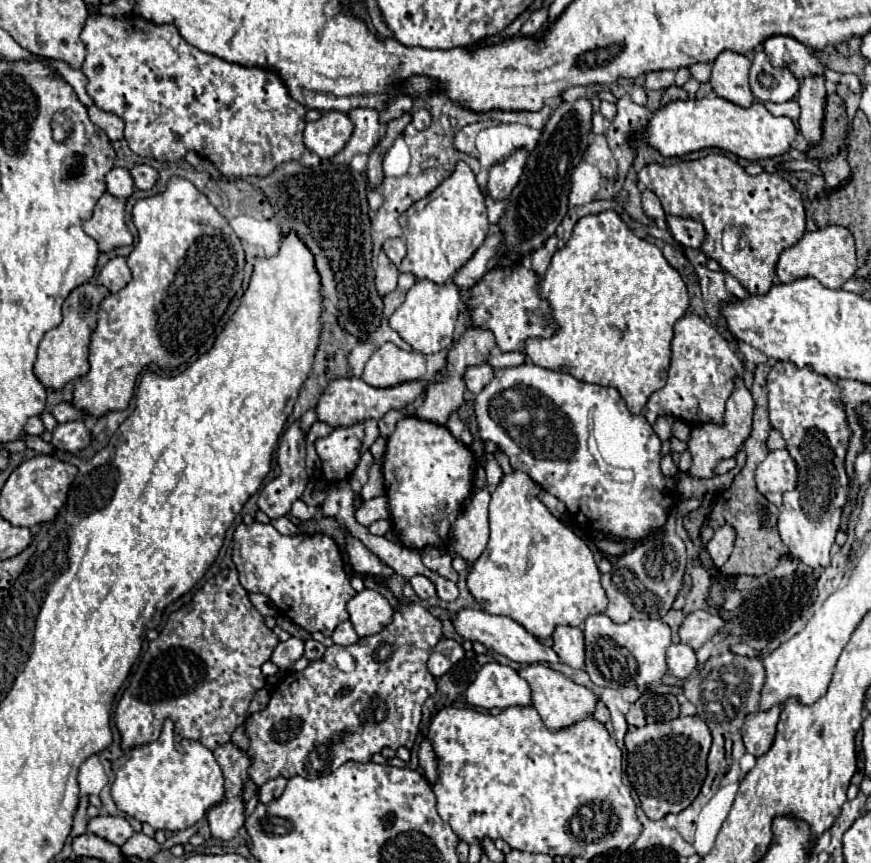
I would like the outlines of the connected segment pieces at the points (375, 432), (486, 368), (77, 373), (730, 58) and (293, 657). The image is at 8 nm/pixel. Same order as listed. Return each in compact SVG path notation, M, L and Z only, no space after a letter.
M367 419L363 425L365 425L365 437L363 437L363 443L361 443L361 453L369 451L373 441L379 437L379 429L377 429L377 421L375 419Z
M481 363L479 367L469 367L463 379L465 379L467 391L477 395L493 379L493 367L489 363Z
M89 281L89 283L73 289L71 295L65 299L61 325L47 331L43 341L39 343L39 353L37 353L37 361L35 361L35 375L39 377L39 381L45 387L61 389L65 383L69 383L77 377L83 377L89 371L89 337L95 329L99 303L107 295L109 295L109 291L103 285Z
M723 51L715 59L713 71L711 71L709 83L713 85L713 91L719 97L739 107L751 107L751 103L755 103L755 97L751 95L751 89L747 83L749 67L751 67L751 61L745 55Z
M289 637L287 641L281 641L273 655L271 661L279 667L279 669L289 669L297 659L303 657L303 641L297 637Z

